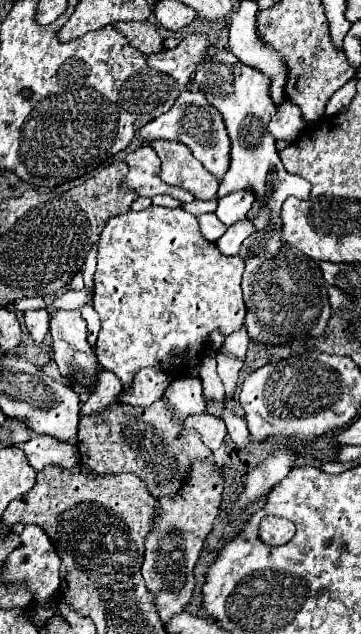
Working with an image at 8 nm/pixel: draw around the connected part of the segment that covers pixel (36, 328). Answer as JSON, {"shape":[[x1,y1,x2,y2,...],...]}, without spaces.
{"shape":[[45,309,25,311,25,325,37,345,43,345,49,333,49,313]]}

